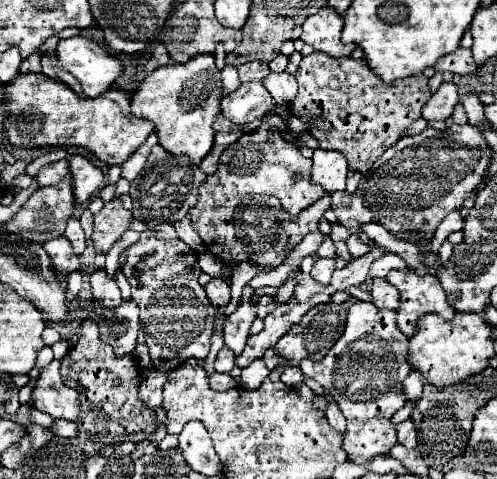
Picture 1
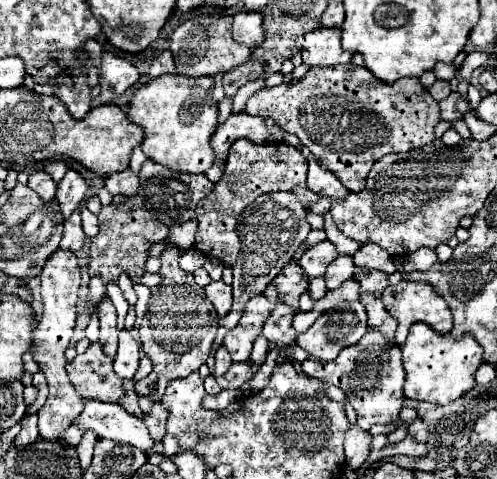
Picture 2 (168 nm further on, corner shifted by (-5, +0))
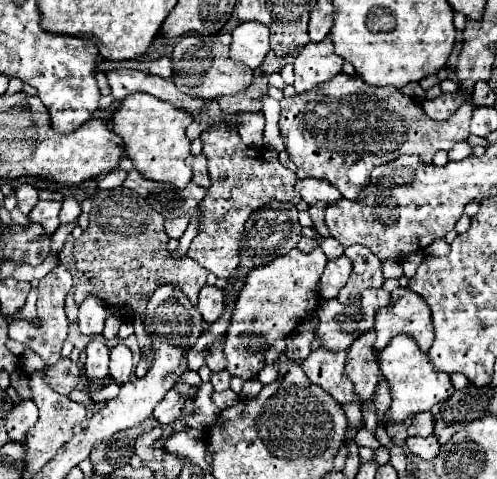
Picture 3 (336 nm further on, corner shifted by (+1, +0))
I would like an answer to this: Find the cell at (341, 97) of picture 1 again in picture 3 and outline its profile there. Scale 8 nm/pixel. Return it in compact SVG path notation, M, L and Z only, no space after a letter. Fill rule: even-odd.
M338 74L316 88L318 90L282 100L278 126L290 160L302 168L308 178L326 178L346 200L358 198L360 190L370 184L370 172L376 166L392 162L404 154L416 154L420 162L430 164L438 150L448 152L456 142L470 136L468 126L474 112L472 104L460 106L450 120L436 122L424 114L416 100L404 96L398 88L368 86L358 76ZM346 106L354 108L356 114L362 114L358 118L364 118L362 128L358 128L352 136L346 136L350 130L346 126L352 122L346 120ZM350 142L354 144L354 154L348 152Z

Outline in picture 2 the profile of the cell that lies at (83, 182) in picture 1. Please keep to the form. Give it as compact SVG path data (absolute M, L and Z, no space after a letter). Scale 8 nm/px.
M68 168L66 176L58 182L58 192L56 192L56 202L62 208L64 218L68 218L72 212L76 212L80 208L80 204L86 200L86 192L88 192L88 182L82 178L80 172L76 172L74 168Z

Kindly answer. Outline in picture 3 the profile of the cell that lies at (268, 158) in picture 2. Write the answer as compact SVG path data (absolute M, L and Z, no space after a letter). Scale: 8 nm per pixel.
M224 126L208 128L202 132L202 154L208 160L208 174L212 186L208 188L200 210L200 234L192 240L188 256L194 258L202 268L216 274L216 278L228 278L238 266L238 250L242 228L250 214L274 200L298 204L302 198L294 194L296 174L284 168L278 162L276 152L268 152L266 148L250 148L246 146L238 132L226 130Z

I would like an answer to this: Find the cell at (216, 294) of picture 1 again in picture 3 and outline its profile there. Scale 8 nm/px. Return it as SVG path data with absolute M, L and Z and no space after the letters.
M204 286L200 290L200 298L198 298L196 308L202 314L202 320L206 324L214 324L222 316L222 312L224 312L222 290L216 288L216 286Z

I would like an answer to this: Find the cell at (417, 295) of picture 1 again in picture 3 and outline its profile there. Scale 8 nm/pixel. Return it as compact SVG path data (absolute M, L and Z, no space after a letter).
M396 288L386 308L376 314L376 342L374 348L382 350L394 336L406 334L416 340L422 352L428 352L434 342L432 318L426 302L408 288Z

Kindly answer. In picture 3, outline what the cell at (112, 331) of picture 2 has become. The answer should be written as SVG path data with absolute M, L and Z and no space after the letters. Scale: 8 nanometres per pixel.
M102 336L90 340L86 348L86 374L92 382L104 382L108 374L108 348Z

